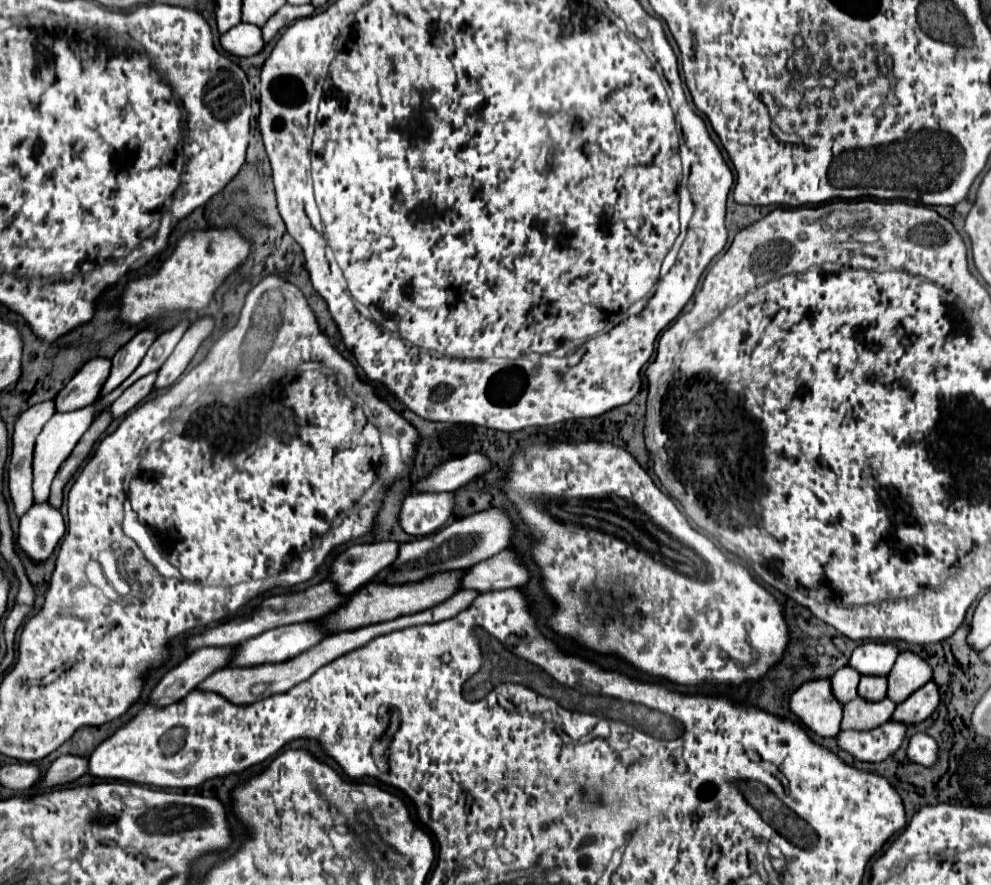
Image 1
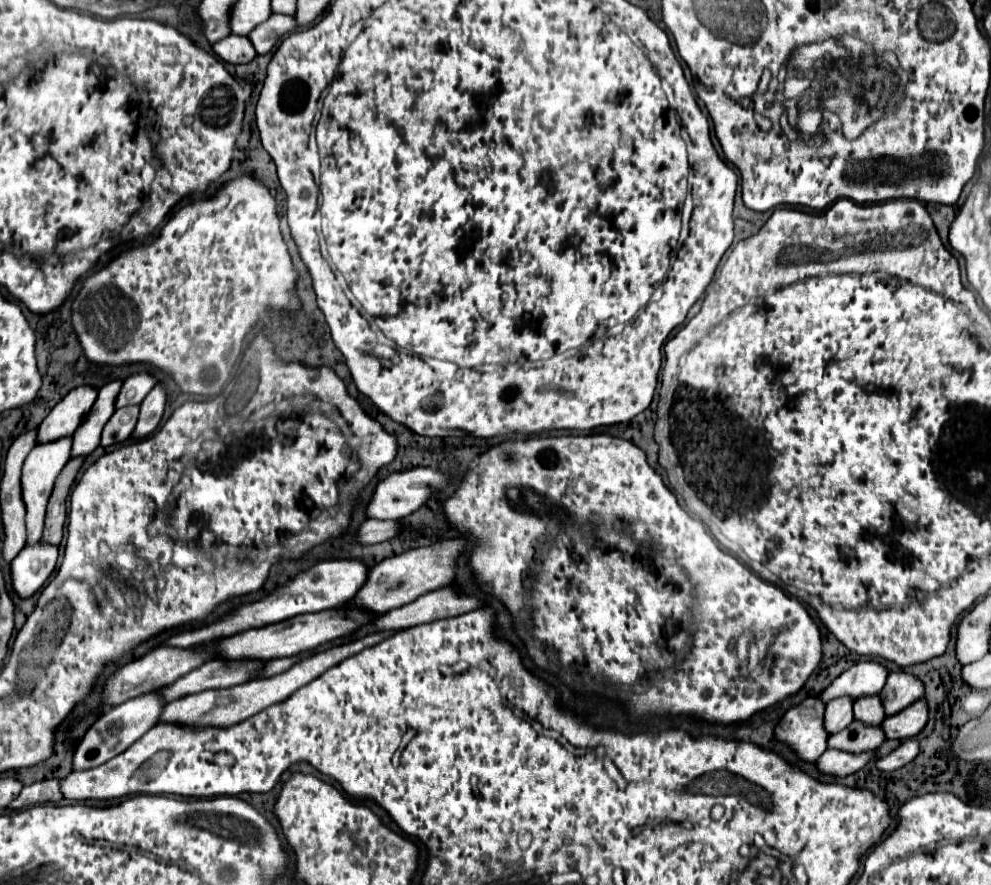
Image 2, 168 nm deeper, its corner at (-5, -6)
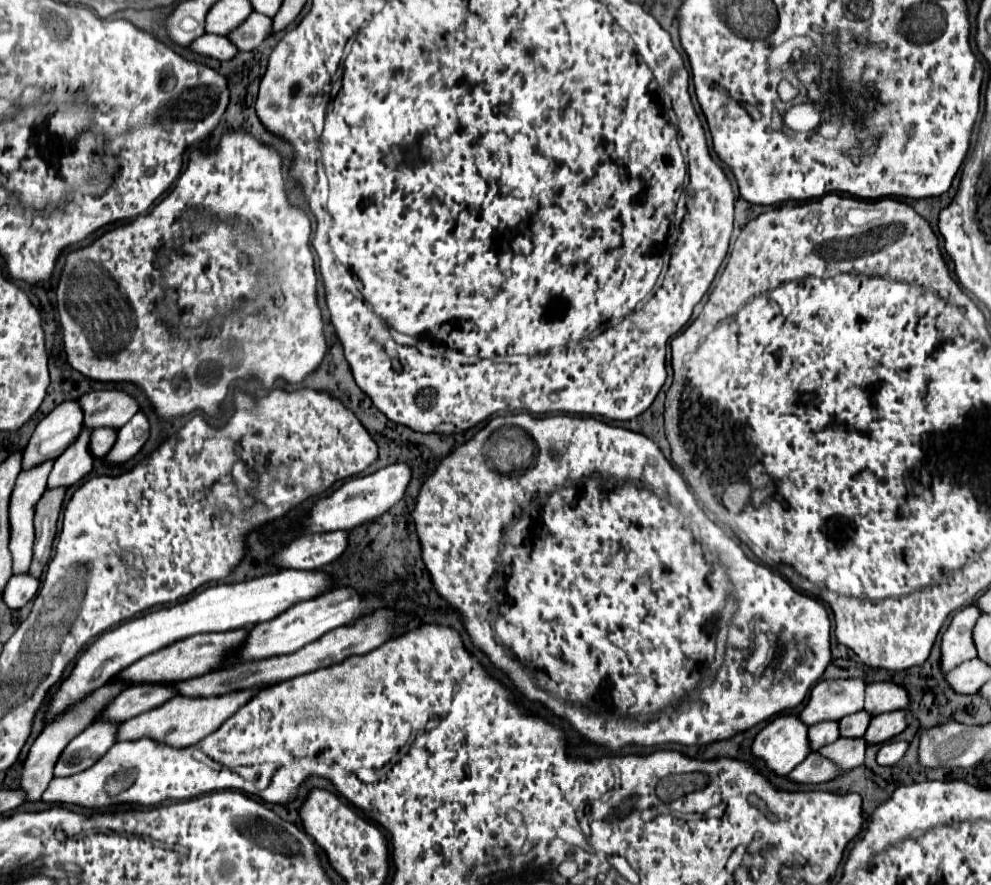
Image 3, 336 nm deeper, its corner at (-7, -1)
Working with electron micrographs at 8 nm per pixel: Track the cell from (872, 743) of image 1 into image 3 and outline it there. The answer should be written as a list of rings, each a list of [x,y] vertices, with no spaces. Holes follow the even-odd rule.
[[[811,753],[799,767],[789,773],[789,779],[797,783],[825,783],[841,775],[843,771],[835,769],[833,763],[829,763],[829,759],[825,759],[821,753]]]

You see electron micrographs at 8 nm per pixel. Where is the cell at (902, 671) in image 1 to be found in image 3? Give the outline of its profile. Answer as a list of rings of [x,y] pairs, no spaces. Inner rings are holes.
[[[883,681],[883,683],[871,683],[865,693],[865,711],[871,715],[907,709],[909,707],[909,693],[905,687]]]

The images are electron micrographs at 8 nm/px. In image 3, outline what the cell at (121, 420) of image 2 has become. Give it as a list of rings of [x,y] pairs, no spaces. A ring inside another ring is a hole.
[[[111,427],[95,429],[91,435],[91,445],[89,445],[93,457],[105,457],[115,445],[115,439],[117,439],[117,431],[111,431]]]

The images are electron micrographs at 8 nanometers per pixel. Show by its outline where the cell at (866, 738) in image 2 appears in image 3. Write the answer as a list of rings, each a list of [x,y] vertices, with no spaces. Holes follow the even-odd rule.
[[[839,737],[835,743],[823,747],[823,751],[819,751],[819,753],[825,755],[827,759],[831,759],[833,763],[837,763],[843,771],[849,771],[863,763],[865,749],[867,749],[867,743],[863,737],[859,737],[859,739],[841,739]]]

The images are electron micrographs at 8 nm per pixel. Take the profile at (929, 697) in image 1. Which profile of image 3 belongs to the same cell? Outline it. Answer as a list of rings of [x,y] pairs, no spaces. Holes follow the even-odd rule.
[[[895,711],[895,713],[883,713],[871,719],[869,729],[865,733],[865,741],[869,745],[873,743],[885,743],[893,737],[897,737],[899,733],[903,733],[907,729],[907,713],[909,711]]]

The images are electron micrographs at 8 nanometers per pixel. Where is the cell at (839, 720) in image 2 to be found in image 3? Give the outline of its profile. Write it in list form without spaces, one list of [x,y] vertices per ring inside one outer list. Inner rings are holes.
[[[817,723],[815,727],[809,727],[809,743],[813,751],[819,751],[819,747],[829,745],[839,739],[839,725],[835,723]]]

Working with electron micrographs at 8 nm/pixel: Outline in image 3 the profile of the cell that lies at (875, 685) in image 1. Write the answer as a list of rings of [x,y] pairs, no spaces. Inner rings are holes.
[[[857,711],[855,715],[847,715],[847,719],[839,721],[841,727],[841,737],[863,737],[867,727],[869,727],[871,715],[867,715],[867,711]]]

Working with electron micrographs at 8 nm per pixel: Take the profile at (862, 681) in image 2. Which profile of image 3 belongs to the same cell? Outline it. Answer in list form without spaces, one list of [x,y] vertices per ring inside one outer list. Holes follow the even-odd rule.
[[[859,677],[853,679],[825,679],[819,681],[809,697],[809,703],[801,711],[801,721],[815,725],[819,721],[839,721],[845,715],[863,709],[867,683]]]

